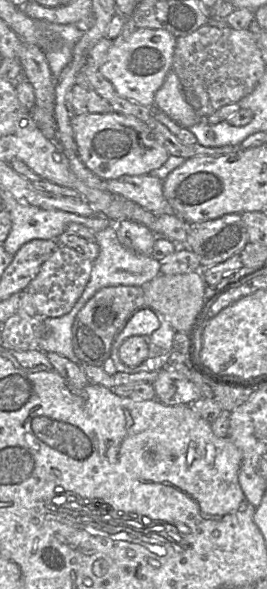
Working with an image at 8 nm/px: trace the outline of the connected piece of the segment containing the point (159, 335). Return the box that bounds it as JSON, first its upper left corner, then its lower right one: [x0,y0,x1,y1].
[110,310,176,374]

